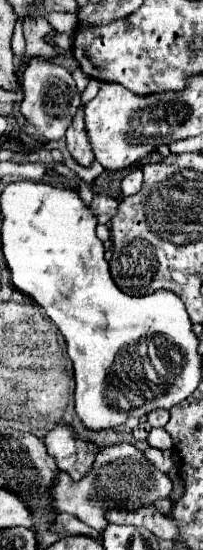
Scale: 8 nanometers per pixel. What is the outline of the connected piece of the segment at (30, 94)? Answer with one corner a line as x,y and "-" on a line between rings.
32,59
22,73
22,87
24,87
24,101
20,105
22,115
26,121
48,141
60,141
66,135
66,129
76,113
80,103
80,93
76,91
76,85
72,81
72,75
58,65
56,61
46,59

